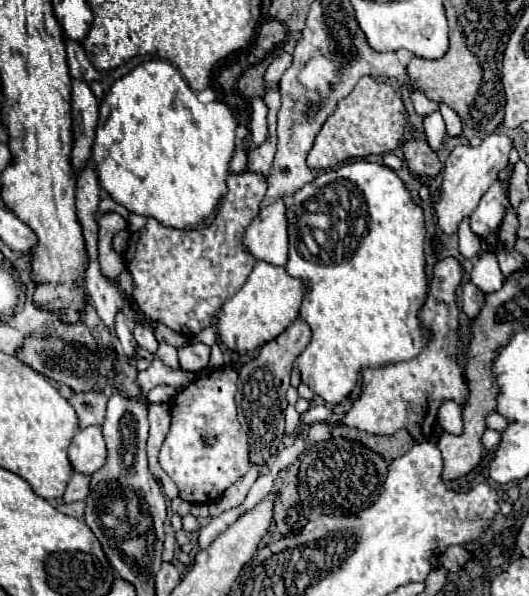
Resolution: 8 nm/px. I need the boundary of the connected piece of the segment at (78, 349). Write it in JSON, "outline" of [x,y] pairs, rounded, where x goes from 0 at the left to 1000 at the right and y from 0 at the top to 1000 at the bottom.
{"outline":[[[55,562],[43,569],[43,579],[32,586],[32,599],[36,599],[36,606],[43,606],[59,619],[66,619],[70,626],[85,629],[96,639],[119,643],[146,659],[187,656],[206,666],[210,653],[214,653],[214,656],[225,656],[240,669],[255,669],[255,673],[274,669],[274,659],[259,643],[263,622],[251,612],[251,602],[240,599],[233,589],[217,586],[214,579],[206,579],[198,586],[198,596],[191,596],[187,586],[168,589],[153,576],[100,569],[100,565],[78,565],[78,562]]]}

